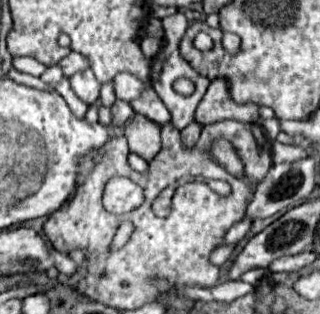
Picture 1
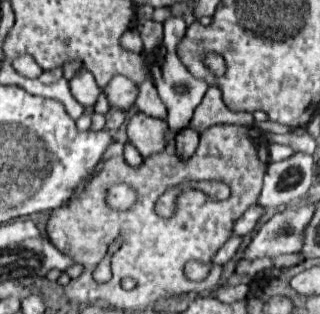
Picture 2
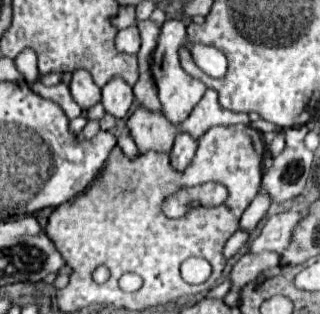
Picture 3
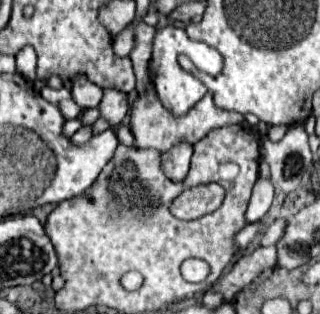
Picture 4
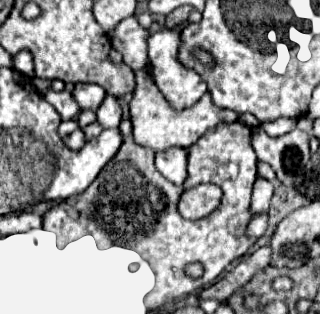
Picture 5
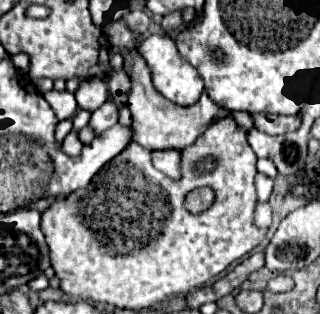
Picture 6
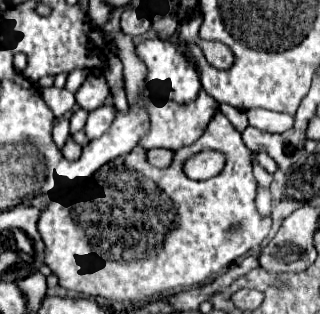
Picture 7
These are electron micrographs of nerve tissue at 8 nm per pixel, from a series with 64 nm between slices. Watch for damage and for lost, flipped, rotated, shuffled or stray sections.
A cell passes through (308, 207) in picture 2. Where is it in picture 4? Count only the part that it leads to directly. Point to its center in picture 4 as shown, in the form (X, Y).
(276, 230)

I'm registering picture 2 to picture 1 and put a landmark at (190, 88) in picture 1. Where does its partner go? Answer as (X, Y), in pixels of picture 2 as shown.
(190, 90)

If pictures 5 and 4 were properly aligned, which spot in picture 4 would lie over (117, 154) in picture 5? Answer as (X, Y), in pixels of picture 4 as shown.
(117, 154)

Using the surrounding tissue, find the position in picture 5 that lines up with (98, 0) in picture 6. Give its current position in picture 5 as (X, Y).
(98, 0)

